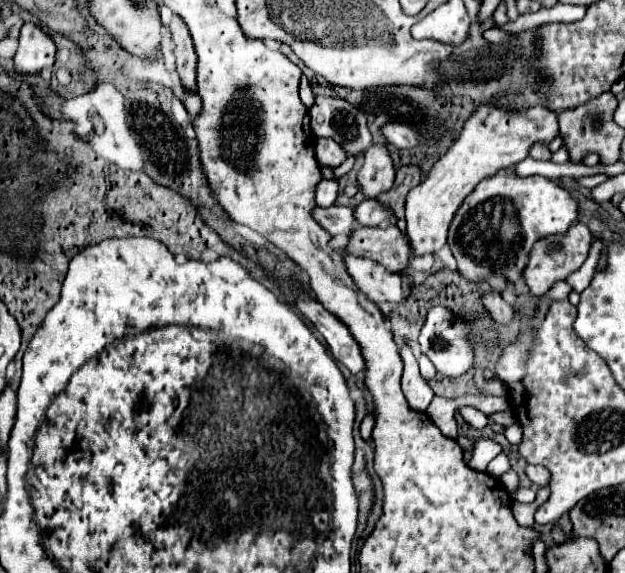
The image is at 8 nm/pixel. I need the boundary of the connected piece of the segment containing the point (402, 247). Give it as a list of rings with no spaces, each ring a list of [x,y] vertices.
[[[360,226],[352,232],[346,252],[370,258],[394,272],[402,272],[412,256],[410,240],[406,240],[406,234],[398,226]]]

